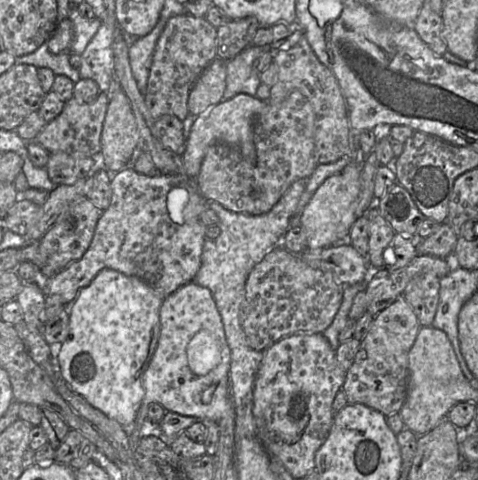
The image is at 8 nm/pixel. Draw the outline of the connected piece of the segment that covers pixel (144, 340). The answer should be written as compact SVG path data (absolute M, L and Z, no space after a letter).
M104 268L69 306L69 334L56 358L56 368L74 392L126 429L134 424L145 396L143 375L158 344L163 299L142 279Z

